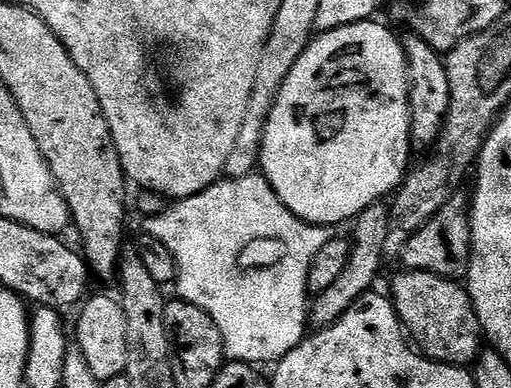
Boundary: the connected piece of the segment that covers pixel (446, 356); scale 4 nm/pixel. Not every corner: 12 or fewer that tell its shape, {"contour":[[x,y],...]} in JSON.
{"contour":[[403,270],[389,289],[422,355],[474,365],[485,337],[466,287]]}

